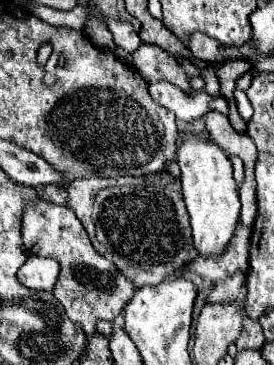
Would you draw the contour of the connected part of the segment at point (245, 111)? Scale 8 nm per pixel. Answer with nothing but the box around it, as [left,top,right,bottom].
[233,89,253,122]

